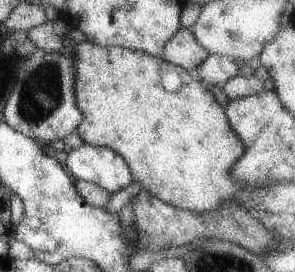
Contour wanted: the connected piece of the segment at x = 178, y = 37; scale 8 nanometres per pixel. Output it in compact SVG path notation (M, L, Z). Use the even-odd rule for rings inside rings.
M178 27L159 54L161 60L186 71L199 66L207 55L208 52L195 42L191 29L185 27Z

